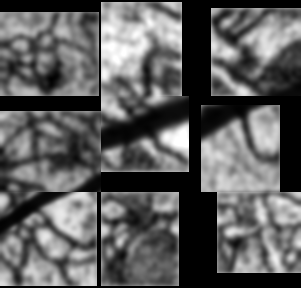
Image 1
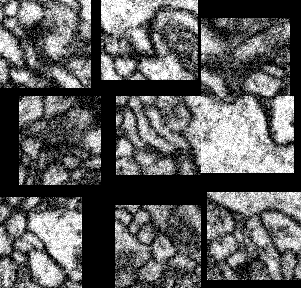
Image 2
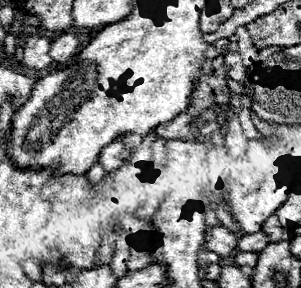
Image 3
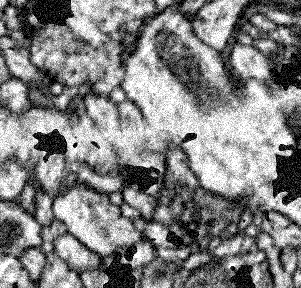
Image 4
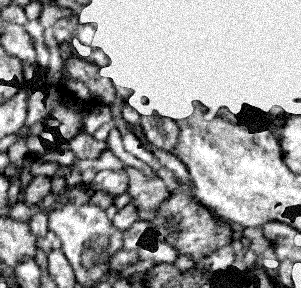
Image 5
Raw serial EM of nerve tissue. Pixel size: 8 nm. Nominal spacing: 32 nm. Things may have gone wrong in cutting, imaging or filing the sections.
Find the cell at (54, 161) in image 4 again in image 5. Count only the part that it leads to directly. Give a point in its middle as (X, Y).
(41, 188)

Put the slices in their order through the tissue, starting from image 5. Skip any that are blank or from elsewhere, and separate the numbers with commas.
5, 2, 1, 3, 4

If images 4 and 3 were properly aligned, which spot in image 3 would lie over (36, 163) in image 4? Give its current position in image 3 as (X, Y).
(214, 255)

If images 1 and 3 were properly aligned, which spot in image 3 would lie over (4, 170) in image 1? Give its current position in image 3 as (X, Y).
(184, 285)

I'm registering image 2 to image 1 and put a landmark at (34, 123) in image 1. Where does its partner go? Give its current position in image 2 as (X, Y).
(15, 76)

